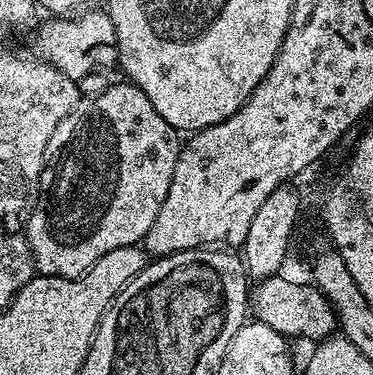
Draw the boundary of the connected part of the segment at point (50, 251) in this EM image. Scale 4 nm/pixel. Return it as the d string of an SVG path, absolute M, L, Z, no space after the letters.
M121 81L121 83L114 84L113 87L106 88L101 95L96 95L93 99L81 98L77 102L76 108L58 125L58 129L54 129L54 137L50 137L50 141L46 145L44 171L40 175L40 199L36 202L36 210L28 219L26 228L28 244L32 246L32 261L35 270L41 275L61 275L64 279L74 279L76 276L84 274L85 271L89 271L99 259L106 257L106 253L110 253L110 249L134 247L143 241L146 233L150 233L150 225L154 225L154 217L158 217L158 209L162 209L162 201L166 201L166 197L170 193L174 165L178 161L182 146L181 140L176 139L179 139L177 131L156 112L154 105L150 105L147 97L127 81Z

